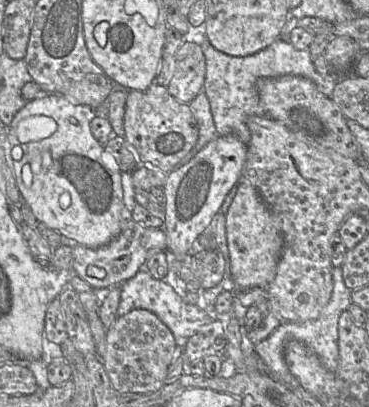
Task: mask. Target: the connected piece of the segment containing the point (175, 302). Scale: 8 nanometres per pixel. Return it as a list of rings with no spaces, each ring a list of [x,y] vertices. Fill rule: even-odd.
[[[145,267],[121,285],[120,301],[117,315],[123,316],[133,309],[146,309],[154,313],[172,332],[178,347],[184,347],[188,339],[201,326],[209,324],[216,318],[214,312],[208,312],[198,305],[184,301],[180,295],[180,284],[174,279],[155,279]]]

